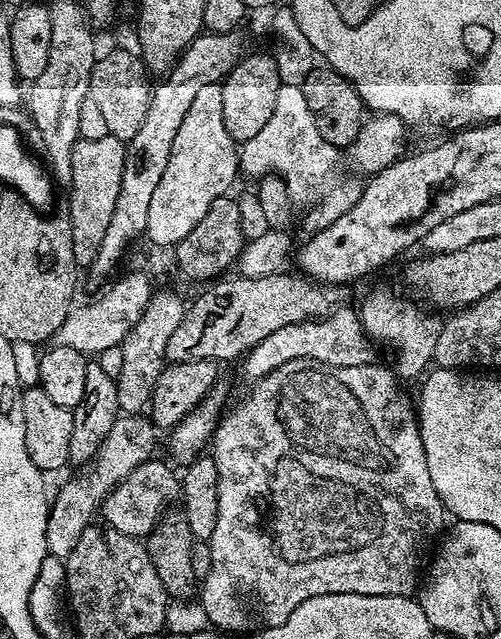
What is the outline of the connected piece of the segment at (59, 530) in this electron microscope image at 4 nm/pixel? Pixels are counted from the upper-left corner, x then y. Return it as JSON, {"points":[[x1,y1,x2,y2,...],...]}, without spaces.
{"points":[[122,415,108,431,104,443,98,449,89,466,90,477,74,477,62,485,58,498,53,498,50,507,50,518,46,527,46,547,51,557,65,559,76,547,76,539,80,539,83,531,95,520,96,514,101,510,102,502,107,495,126,480,126,476,136,467,140,467,151,456,150,440,153,439,155,430,151,422,142,415]]}

